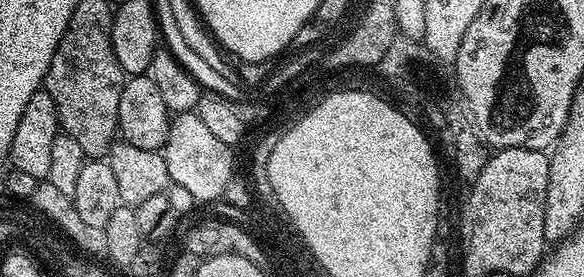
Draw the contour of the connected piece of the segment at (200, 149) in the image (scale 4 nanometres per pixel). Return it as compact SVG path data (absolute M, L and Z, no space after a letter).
M194 111L176 114L172 118L167 144L161 154L169 169L171 183L189 189L197 201L219 199L236 174L232 148L227 147L225 141L220 141Z

